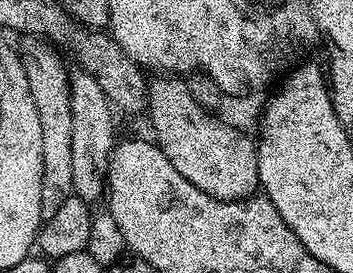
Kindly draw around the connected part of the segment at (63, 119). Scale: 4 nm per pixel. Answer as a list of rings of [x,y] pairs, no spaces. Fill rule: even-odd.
[[[27,39],[21,48],[21,60],[23,63],[23,70],[25,75],[29,79],[29,91],[33,91],[33,103],[37,103],[37,119],[41,119],[41,163],[43,164],[43,170],[41,171],[41,215],[43,220],[47,221],[52,219],[53,215],[56,214],[57,209],[64,203],[65,199],[73,193],[73,107],[71,106],[71,73],[67,65],[63,62],[63,57],[58,53],[55,48],[52,47],[46,40],[43,39]]]

